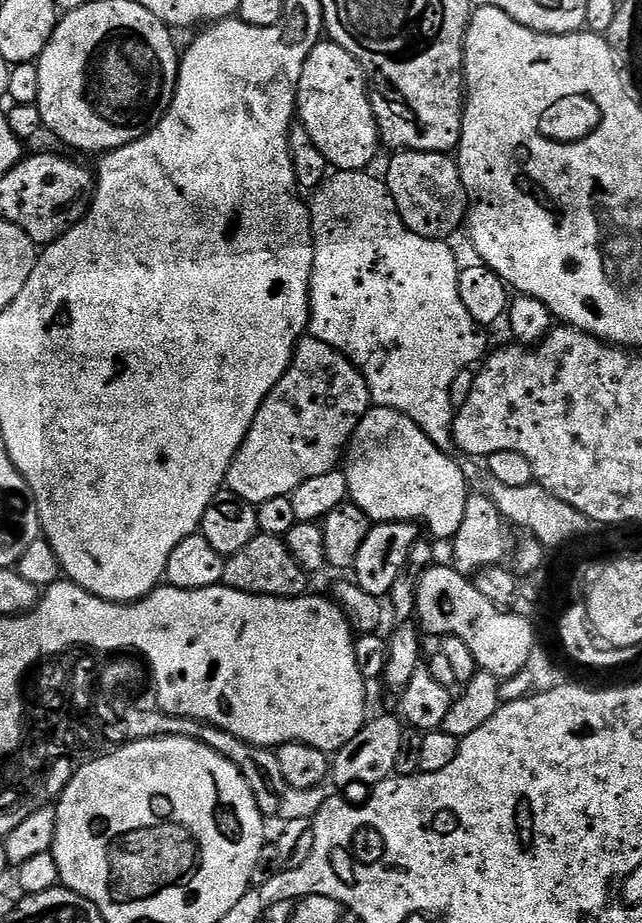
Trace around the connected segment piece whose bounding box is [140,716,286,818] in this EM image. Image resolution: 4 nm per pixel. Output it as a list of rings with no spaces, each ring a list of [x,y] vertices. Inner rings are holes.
[[[171,716],[171,718],[140,718],[140,740],[150,738],[162,738],[163,736],[181,736],[182,738],[194,738],[196,742],[202,742],[213,748],[218,754],[222,754],[246,778],[254,798],[258,802],[260,811],[265,817],[272,818],[277,815],[279,807],[282,806],[283,794],[286,789],[282,778],[282,769],[278,767],[278,758],[275,751],[270,748],[260,748],[256,744],[238,738],[226,730],[222,730],[213,724],[204,724],[200,720],[191,720],[185,716]]]

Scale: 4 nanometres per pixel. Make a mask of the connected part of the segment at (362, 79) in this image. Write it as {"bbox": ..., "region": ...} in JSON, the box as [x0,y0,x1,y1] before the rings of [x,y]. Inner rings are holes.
{"bbox":[296,42,382,172],"region":[[[321,42],[304,63],[300,88],[296,91],[298,120],[310,130],[314,146],[322,150],[333,169],[341,172],[363,172],[382,148],[380,126],[372,108],[370,76],[365,65],[342,46]]]}

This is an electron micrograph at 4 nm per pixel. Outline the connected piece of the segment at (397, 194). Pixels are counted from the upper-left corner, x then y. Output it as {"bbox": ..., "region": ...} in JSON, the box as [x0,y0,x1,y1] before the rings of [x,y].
{"bbox":[386,150,468,241],"region":[[[400,150],[393,156],[396,157],[388,164],[386,183],[390,194],[394,198],[394,202],[398,206],[398,214],[402,218],[402,222],[406,222],[406,226],[410,230],[414,230],[414,234],[418,234],[422,238],[430,238],[431,240],[447,241],[452,238],[448,236],[454,235],[459,228],[461,231],[468,215],[468,195],[462,186],[462,174],[460,173],[459,163],[446,152],[410,152]]]}

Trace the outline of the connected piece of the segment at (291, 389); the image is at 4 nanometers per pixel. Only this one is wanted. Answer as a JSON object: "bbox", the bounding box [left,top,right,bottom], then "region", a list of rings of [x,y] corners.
{"bbox":[226,335,372,506],"region":[[[305,335],[296,343],[286,374],[278,386],[270,390],[258,414],[254,414],[254,422],[232,459],[226,481],[227,491],[257,506],[279,496],[291,497],[292,491],[306,482],[306,478],[318,478],[318,474],[333,471],[339,465],[336,464],[339,460],[341,463],[358,422],[368,413],[371,404],[372,395],[364,380],[364,373],[317,336]]]}

